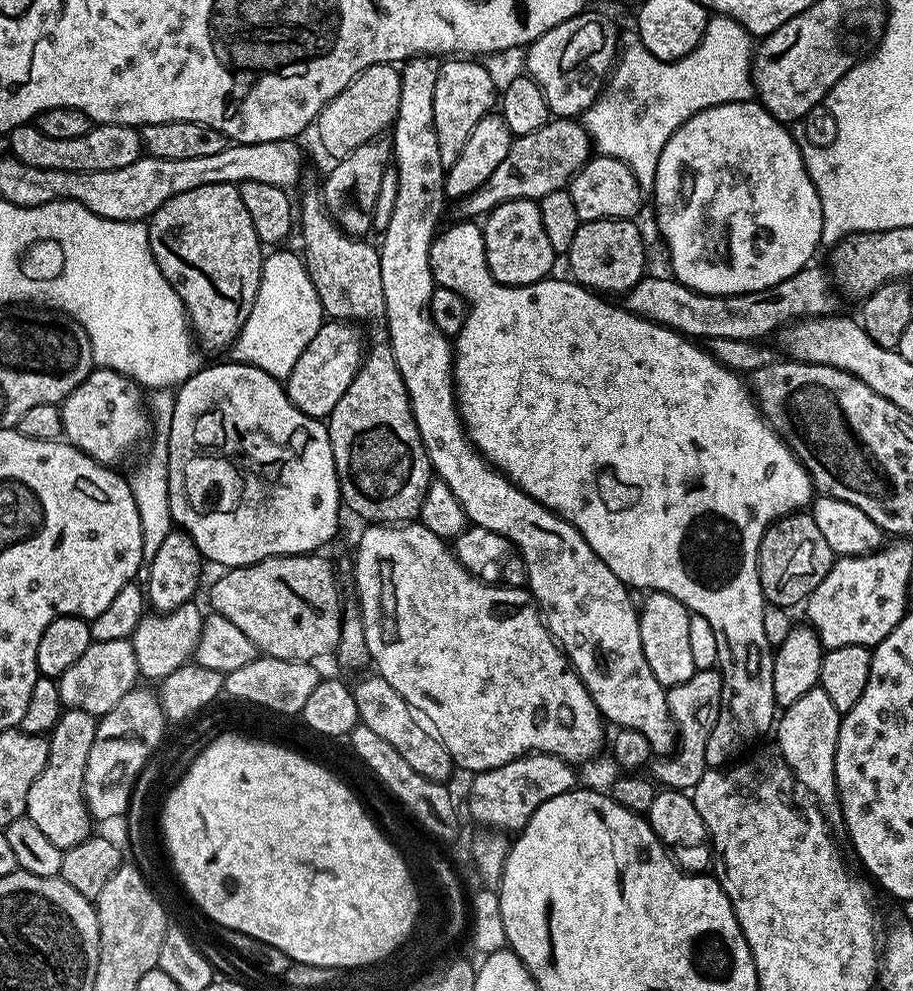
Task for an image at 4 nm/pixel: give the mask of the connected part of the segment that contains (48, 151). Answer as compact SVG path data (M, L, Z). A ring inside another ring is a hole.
M35 123L20 124L6 137L7 151L18 162L26 166L34 166L38 170L78 170L79 172L101 172L102 170L118 170L122 166L130 166L142 155L140 133L131 124L96 124L82 138L50 138L36 128Z

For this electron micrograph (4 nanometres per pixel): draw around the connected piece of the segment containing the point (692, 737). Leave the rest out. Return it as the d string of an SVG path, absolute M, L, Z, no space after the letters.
M713 667L697 671L686 682L670 690L670 707L672 720L676 723L678 743L671 758L657 759L651 765L650 776L657 785L664 788L691 790L696 787L702 774L708 771L706 742L710 742L710 734L714 734L714 722L718 722L723 689L724 677Z

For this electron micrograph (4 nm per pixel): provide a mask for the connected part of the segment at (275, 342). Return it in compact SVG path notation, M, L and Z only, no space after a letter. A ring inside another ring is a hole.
M272 250L264 256L264 269L260 271L260 285L250 318L232 345L231 355L241 364L258 366L269 377L287 378L294 370L294 362L302 358L302 350L318 334L321 324L325 323L326 313L314 290L314 282L308 267L299 255L292 252Z

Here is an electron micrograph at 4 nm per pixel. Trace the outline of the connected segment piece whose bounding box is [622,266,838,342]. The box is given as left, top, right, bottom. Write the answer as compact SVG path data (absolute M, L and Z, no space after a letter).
M815 266L798 270L798 274L790 274L790 278L766 290L725 296L695 292L679 280L665 276L645 275L631 290L623 293L623 307L635 316L673 328L683 336L695 338L700 342L714 338L763 341L771 332L779 333L797 320L807 320L809 316L830 316L837 311L837 289L829 273Z

